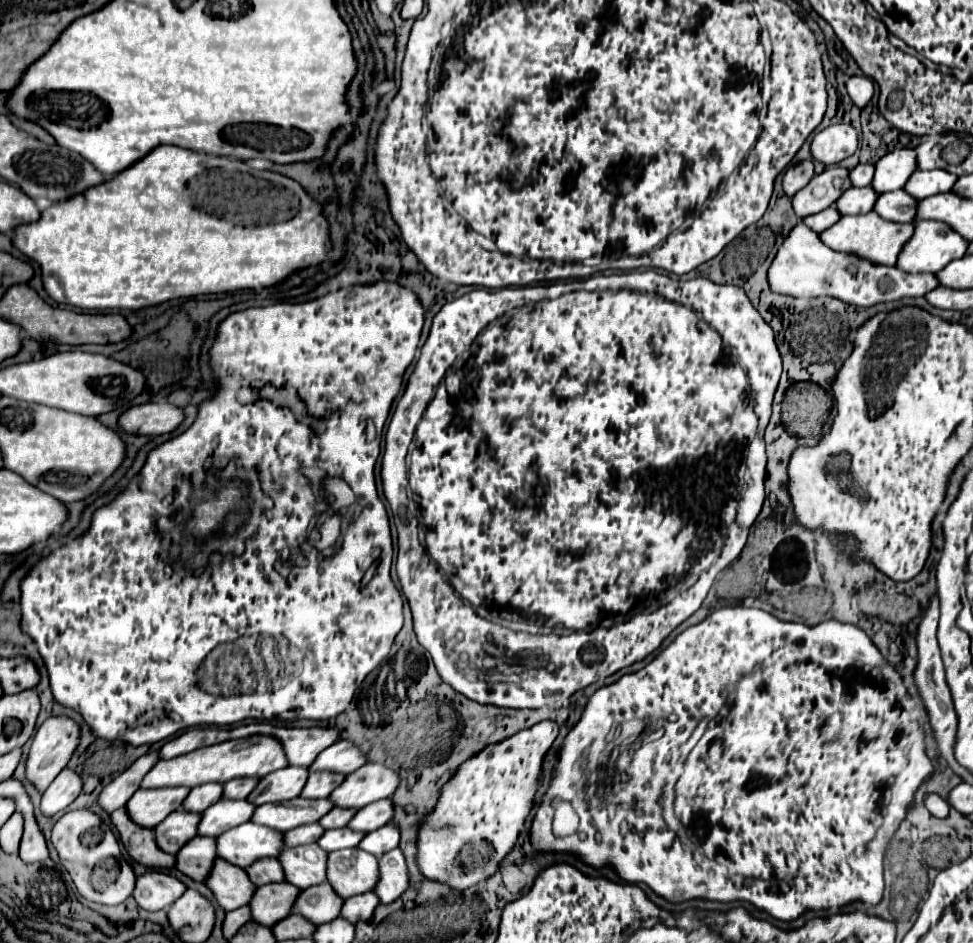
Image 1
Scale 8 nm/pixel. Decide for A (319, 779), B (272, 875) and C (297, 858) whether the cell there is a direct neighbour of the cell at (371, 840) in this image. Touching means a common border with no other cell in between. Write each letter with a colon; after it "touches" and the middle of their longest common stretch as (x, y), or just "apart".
A: apart
B: apart
C: apart

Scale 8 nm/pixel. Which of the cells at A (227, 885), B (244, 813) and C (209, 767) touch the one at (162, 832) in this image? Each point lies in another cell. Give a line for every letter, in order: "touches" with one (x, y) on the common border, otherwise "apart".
A: apart
B: touches (198, 824)
C: apart

